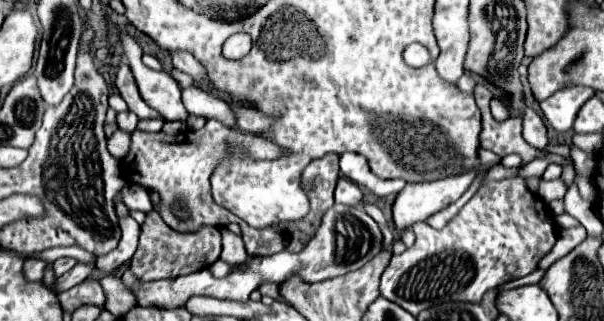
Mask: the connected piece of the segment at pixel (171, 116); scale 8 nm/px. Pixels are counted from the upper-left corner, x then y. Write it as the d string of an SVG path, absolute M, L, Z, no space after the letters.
M122 34L122 46L126 52L126 60L136 78L142 100L154 108L164 120L180 120L184 122L188 112L180 100L182 88L168 72L156 72L142 64L142 48L138 42L126 34Z

